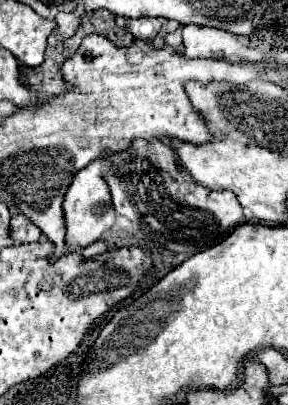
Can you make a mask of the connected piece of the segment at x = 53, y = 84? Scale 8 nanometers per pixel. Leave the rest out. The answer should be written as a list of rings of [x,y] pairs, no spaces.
[[[45,62],[39,68],[27,70],[29,84],[33,84],[33,90],[41,96],[51,94],[63,94],[67,90],[65,78],[61,74],[61,66],[57,62]]]

